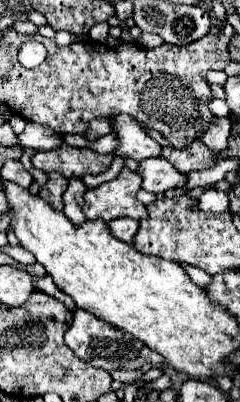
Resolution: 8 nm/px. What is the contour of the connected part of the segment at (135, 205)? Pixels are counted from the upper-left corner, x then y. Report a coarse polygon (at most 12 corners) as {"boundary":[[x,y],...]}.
{"boundary":[[123,168],[87,190],[87,220],[145,220],[135,196],[143,178]]}

